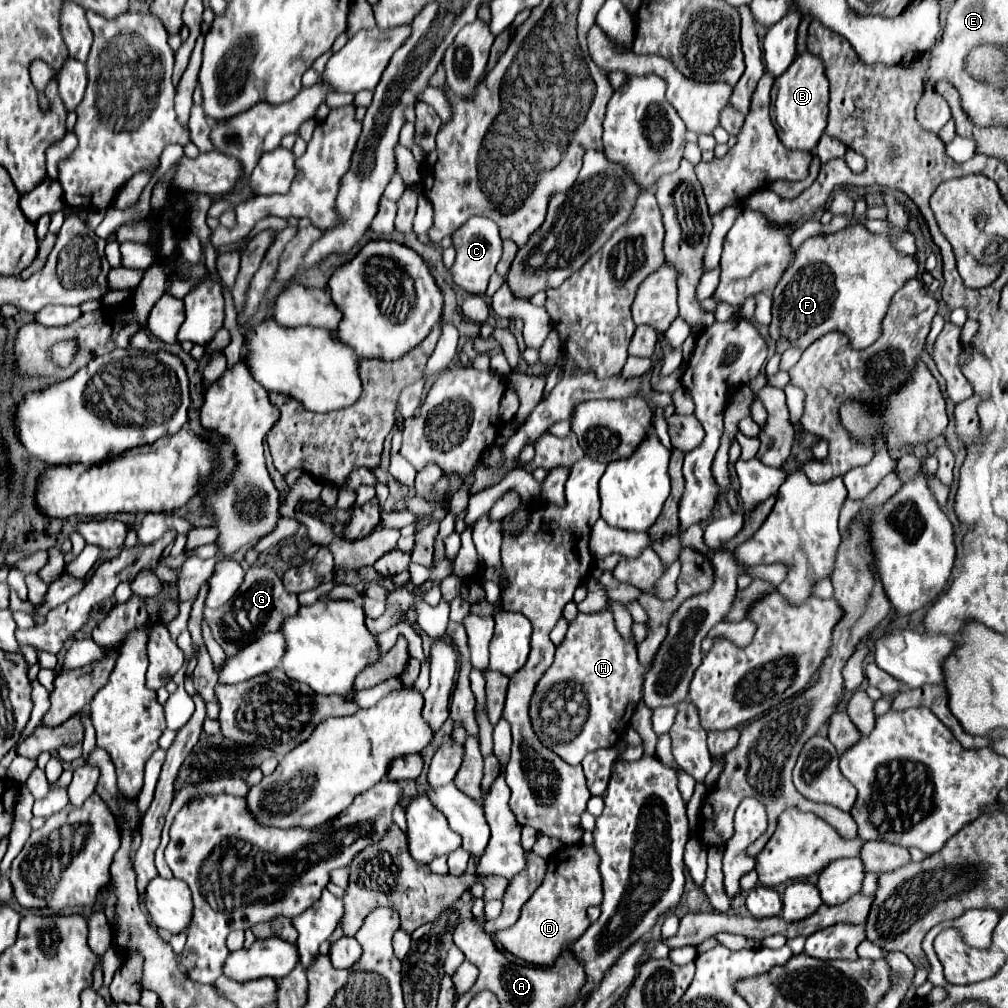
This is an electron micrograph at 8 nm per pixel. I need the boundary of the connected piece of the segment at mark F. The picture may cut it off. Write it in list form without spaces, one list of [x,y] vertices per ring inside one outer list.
[[[864,226],[808,238],[772,294],[774,306],[768,334],[776,342],[776,352],[782,354],[788,346],[804,350],[828,332],[846,334],[856,350],[866,348],[880,338],[880,322],[890,298],[908,280],[916,278],[916,272],[914,258],[900,254],[886,234],[870,234]]]

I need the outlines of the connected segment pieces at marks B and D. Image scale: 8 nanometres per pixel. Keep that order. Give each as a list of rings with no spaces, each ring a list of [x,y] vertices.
[[[798,54],[790,68],[776,78],[778,96],[774,102],[778,138],[790,150],[812,150],[826,128],[828,118],[828,78],[824,74],[824,64],[814,54]]]
[[[570,844],[556,850],[548,858],[548,870],[544,882],[522,906],[520,918],[508,930],[498,930],[496,940],[506,952],[532,966],[552,966],[558,954],[576,942],[590,926],[586,908],[602,902],[602,878],[600,856],[592,846]]]

